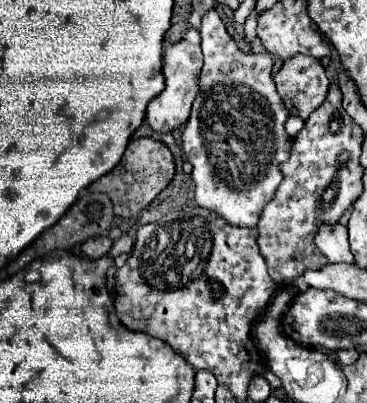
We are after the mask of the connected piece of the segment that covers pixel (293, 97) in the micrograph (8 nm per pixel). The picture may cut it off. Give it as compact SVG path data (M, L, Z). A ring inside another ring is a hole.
M308 55L284 59L274 81L288 111L300 119L308 119L308 115L326 99L330 85L320 61Z

